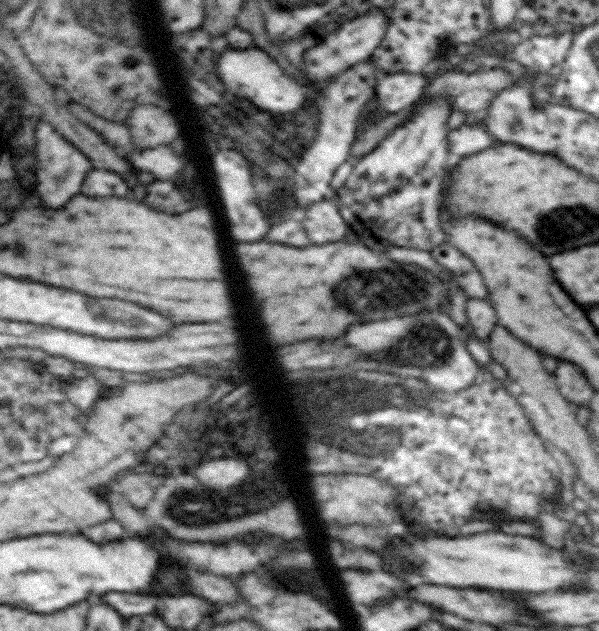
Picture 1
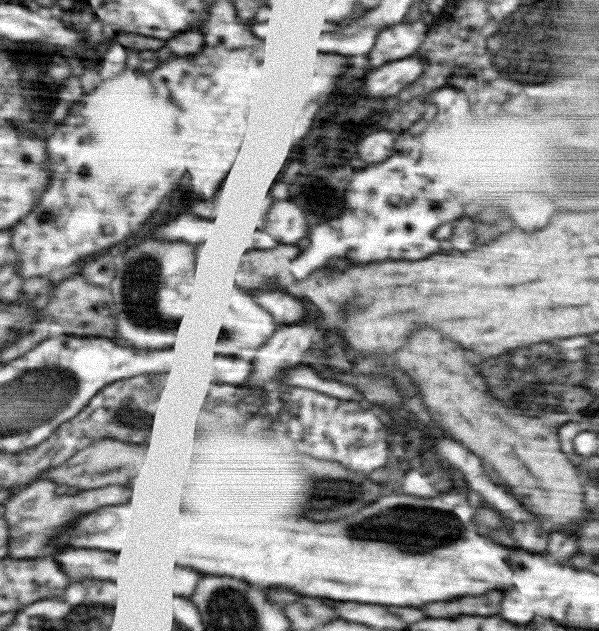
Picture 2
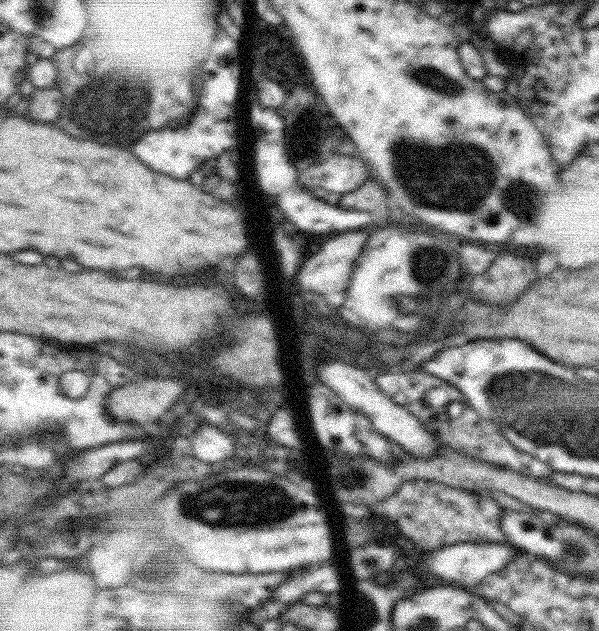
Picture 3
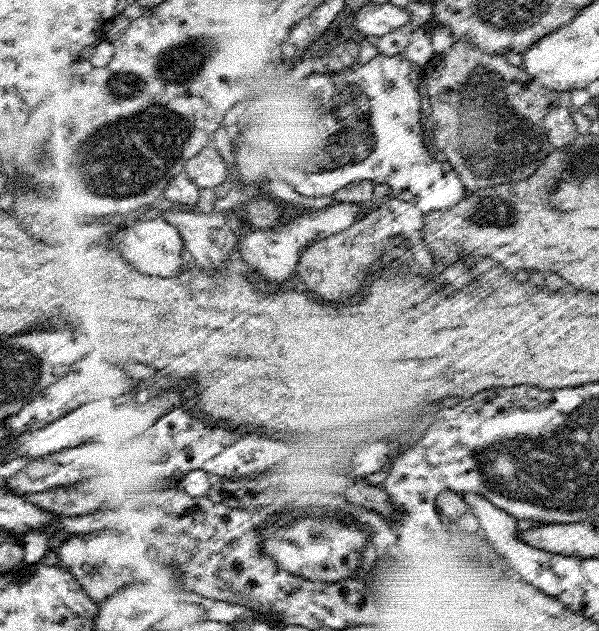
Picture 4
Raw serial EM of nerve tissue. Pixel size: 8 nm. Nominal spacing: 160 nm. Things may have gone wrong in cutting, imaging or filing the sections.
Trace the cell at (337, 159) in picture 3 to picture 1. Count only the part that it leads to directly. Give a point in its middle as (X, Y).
(324, 219)

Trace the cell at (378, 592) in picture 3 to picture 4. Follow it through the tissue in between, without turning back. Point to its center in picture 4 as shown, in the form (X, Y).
(121, 618)

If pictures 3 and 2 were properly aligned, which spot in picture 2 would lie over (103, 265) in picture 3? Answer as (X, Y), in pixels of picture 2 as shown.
(565, 334)

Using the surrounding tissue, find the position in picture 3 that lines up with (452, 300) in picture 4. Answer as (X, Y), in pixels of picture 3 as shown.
(145, 272)

